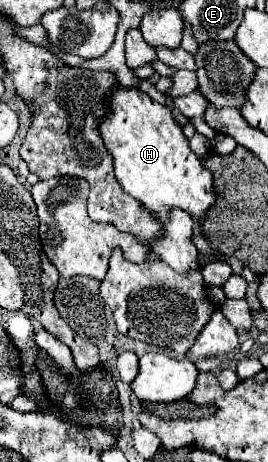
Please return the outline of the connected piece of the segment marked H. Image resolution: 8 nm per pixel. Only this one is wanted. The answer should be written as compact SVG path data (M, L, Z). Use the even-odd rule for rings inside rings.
M118 86L110 96L110 112L100 122L100 132L106 148L114 156L114 172L122 190L134 196L146 210L158 214L162 224L168 222L172 208L190 212L198 224L206 220L208 208L218 200L212 172L206 170L202 158L190 150L182 126L166 106L154 102L140 90Z

